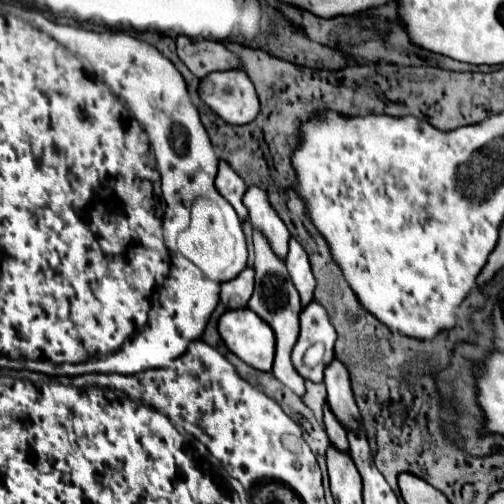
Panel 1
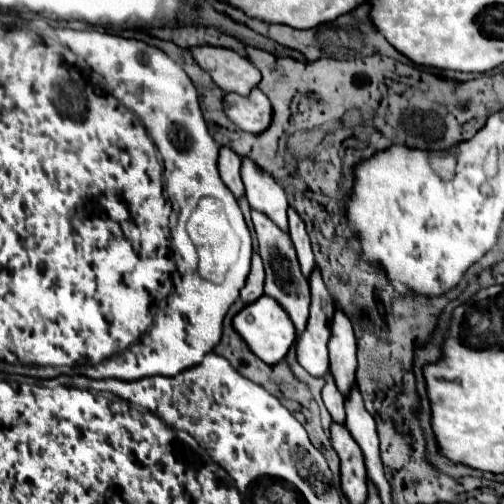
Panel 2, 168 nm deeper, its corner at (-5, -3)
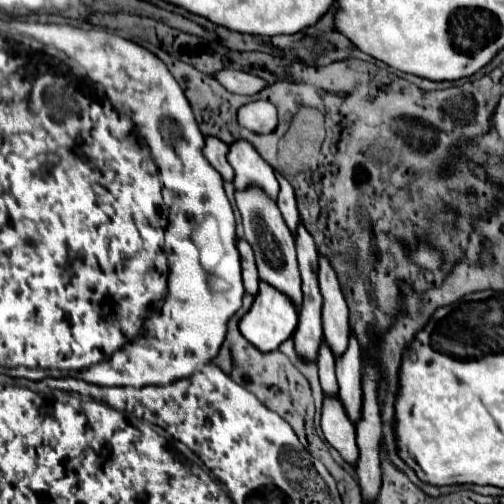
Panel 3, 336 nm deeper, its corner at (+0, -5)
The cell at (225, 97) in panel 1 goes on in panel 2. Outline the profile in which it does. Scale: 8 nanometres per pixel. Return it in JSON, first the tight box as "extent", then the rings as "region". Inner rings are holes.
{"extent":[224,87,272,133],"region":[[[254,87],[254,91],[250,91],[246,97],[238,93],[226,93],[224,113],[236,127],[246,133],[262,133],[272,119],[270,101],[258,87]]]}

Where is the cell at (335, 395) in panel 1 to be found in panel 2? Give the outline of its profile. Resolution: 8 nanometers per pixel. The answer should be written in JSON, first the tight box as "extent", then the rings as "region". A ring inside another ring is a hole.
{"extent":[328,309,356,399],"region":[[[336,309],[332,319],[332,337],[328,343],[330,353],[330,375],[338,391],[348,399],[354,383],[356,383],[356,339],[348,317]]]}

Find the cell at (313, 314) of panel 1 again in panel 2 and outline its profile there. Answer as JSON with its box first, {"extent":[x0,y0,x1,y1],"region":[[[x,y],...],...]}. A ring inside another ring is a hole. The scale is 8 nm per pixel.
{"extent":[298,267,334,377],"region":[[[318,267],[310,275],[312,305],[308,327],[298,341],[298,363],[312,375],[324,377],[328,373],[328,339],[330,339],[330,319],[334,317],[334,303],[328,289],[320,277]]]}

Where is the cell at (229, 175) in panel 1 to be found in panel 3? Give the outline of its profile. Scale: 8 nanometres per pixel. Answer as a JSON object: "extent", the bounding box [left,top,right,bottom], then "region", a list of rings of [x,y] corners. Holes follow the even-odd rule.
{"extent":[203,137,233,181],"region":[[[207,137],[205,139],[205,147],[203,147],[203,155],[207,157],[207,161],[221,173],[221,177],[225,179],[225,181],[233,181],[233,169],[231,169],[231,165],[229,165],[229,161],[227,161],[227,149],[229,149],[229,145],[227,143],[223,143],[221,139],[217,139],[217,137]]]}

